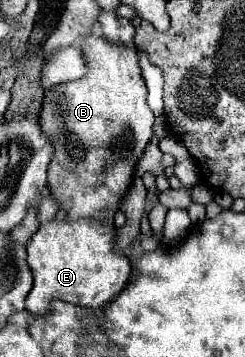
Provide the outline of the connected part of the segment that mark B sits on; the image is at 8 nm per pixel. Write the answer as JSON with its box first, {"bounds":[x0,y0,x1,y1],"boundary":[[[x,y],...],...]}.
{"bounds":[41,34,155,220],"boundary":[[[87,34],[81,38],[81,50],[85,56],[87,74],[79,80],[47,90],[41,110],[41,126],[55,148],[53,162],[49,164],[47,172],[47,184],[59,206],[67,210],[69,220],[101,216],[107,210],[117,210],[119,200],[125,196],[131,184],[133,168],[141,158],[149,138],[153,136],[155,122],[155,116],[147,106],[147,84],[143,80],[135,44],[113,44],[103,36],[95,38]]]}

